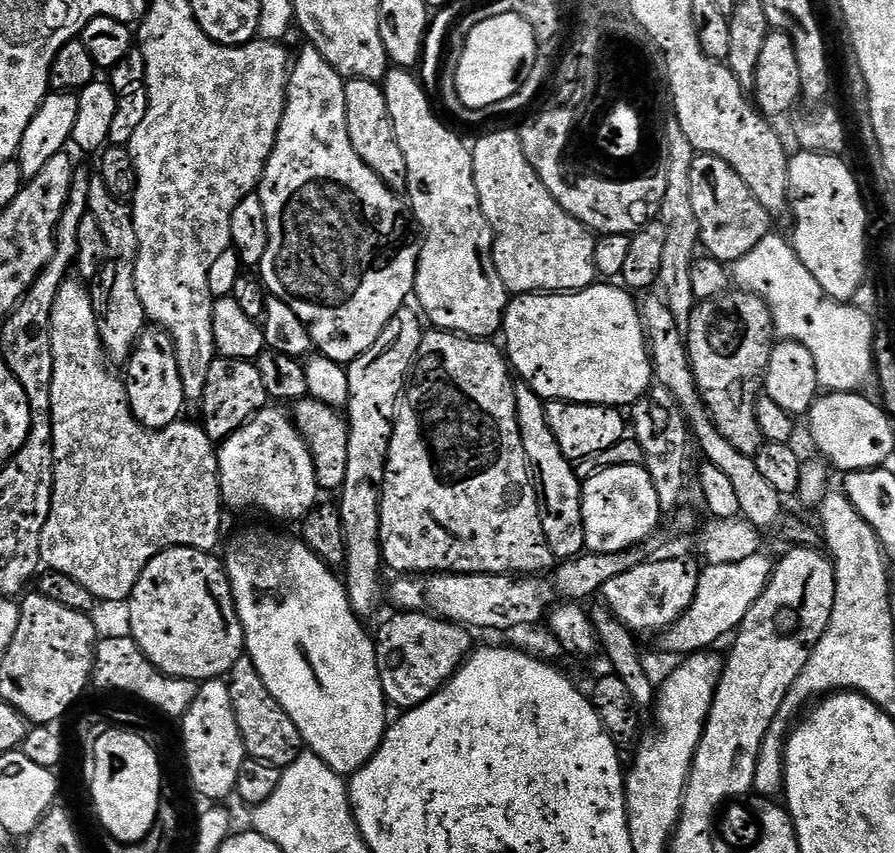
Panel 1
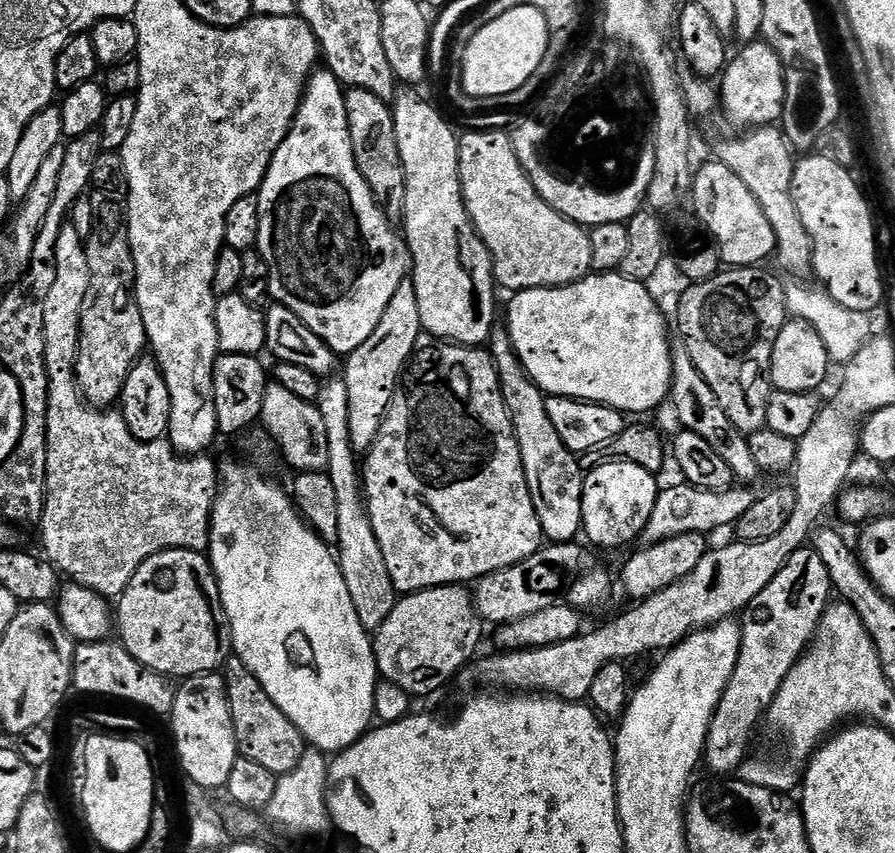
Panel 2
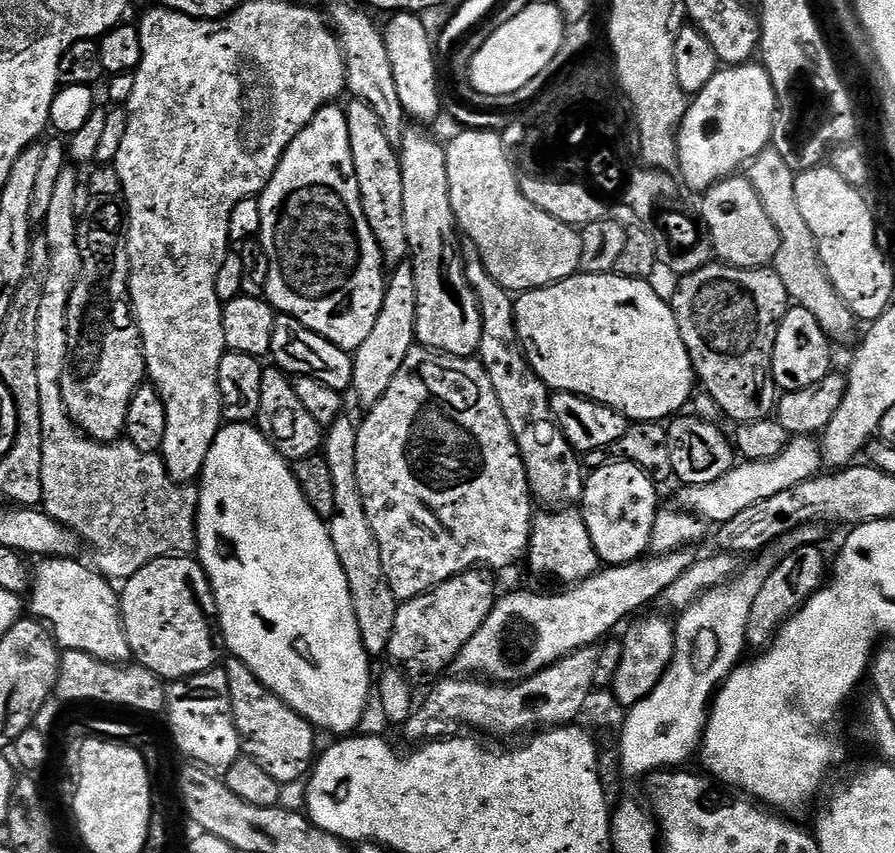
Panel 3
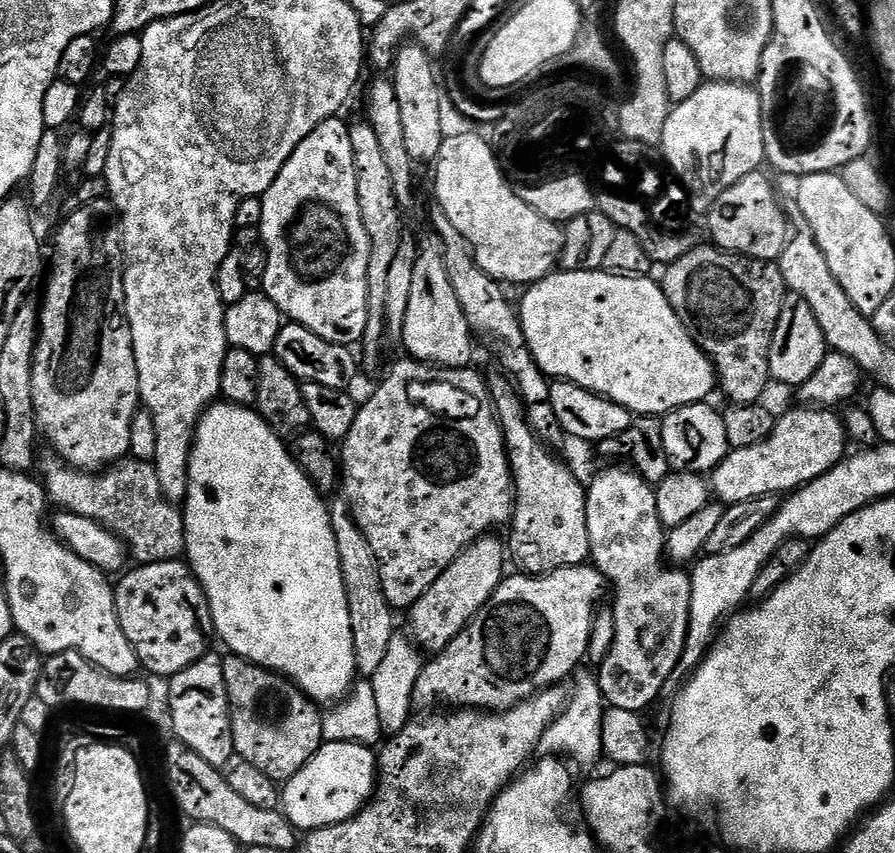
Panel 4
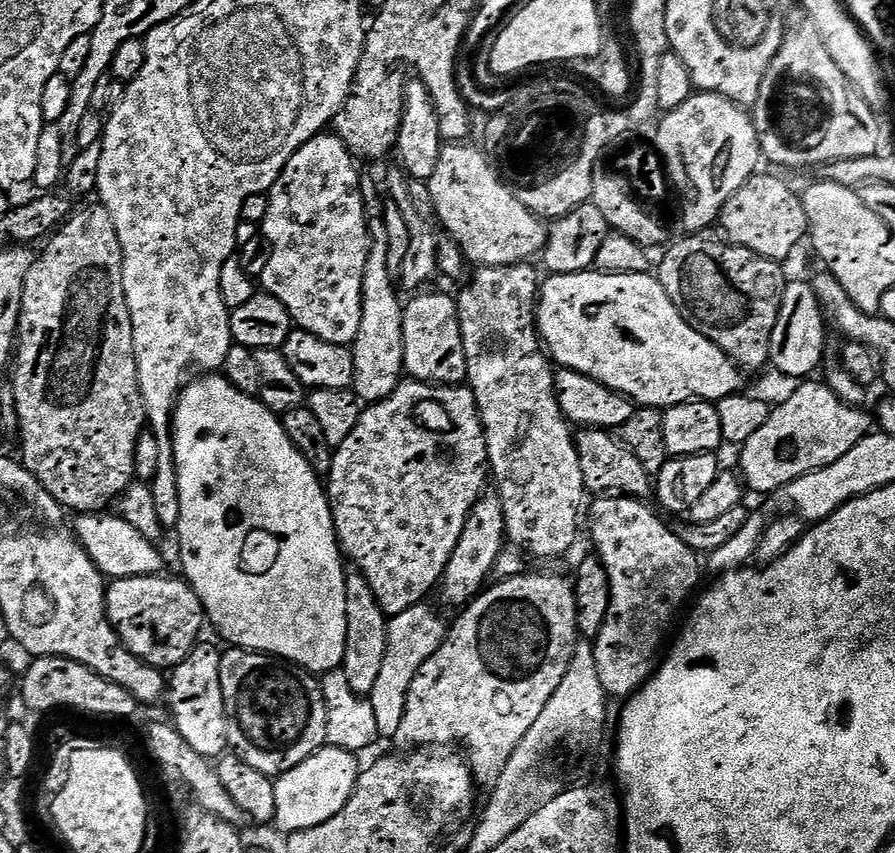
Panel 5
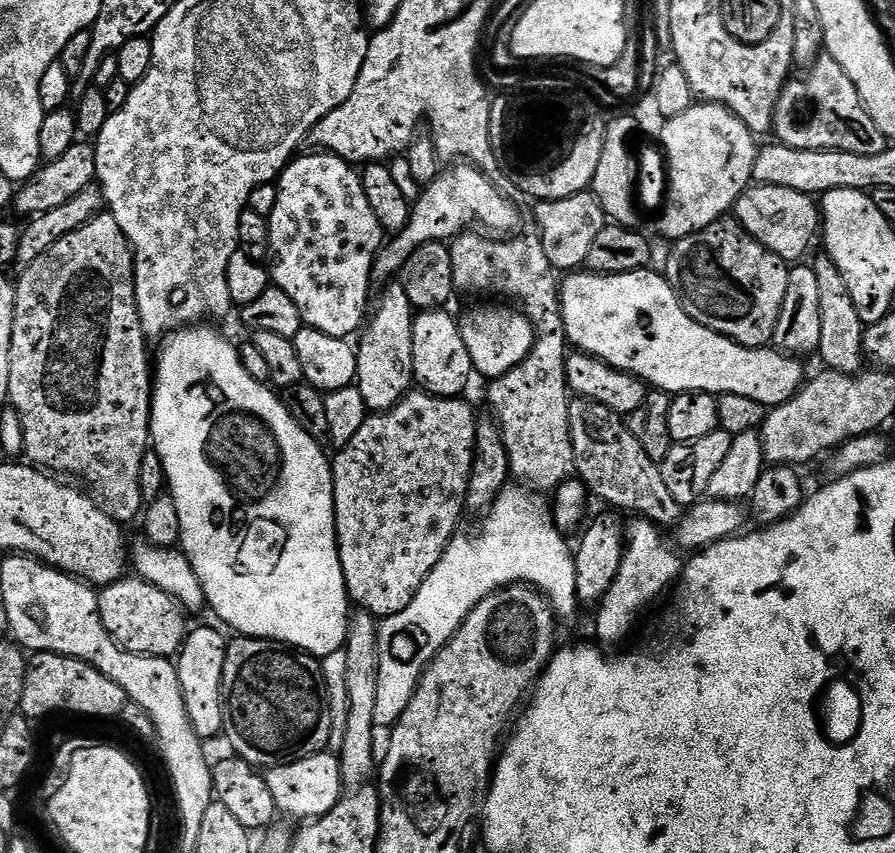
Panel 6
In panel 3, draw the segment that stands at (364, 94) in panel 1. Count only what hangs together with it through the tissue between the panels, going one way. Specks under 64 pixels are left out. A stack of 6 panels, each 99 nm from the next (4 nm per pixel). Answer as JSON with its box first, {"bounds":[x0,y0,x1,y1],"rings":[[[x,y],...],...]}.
{"bounds":[344,99,409,266],"rings":[[[349,99],[344,113],[346,114],[346,130],[350,130],[350,150],[354,158],[354,174],[358,178],[358,190],[362,198],[362,210],[366,214],[366,222],[370,222],[370,230],[374,230],[374,238],[384,255],[385,265],[395,266],[409,259],[408,239],[406,238],[406,218],[402,206],[402,166],[397,145],[386,138],[386,130],[382,130],[382,122],[378,122],[378,114],[370,110],[370,106],[361,100]]]}

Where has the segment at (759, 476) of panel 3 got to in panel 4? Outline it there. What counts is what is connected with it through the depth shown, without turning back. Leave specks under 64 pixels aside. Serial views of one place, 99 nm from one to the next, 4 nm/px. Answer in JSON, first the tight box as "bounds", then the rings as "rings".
{"bounds":[710,406,850,506],"rings":[[[796,406],[793,412],[781,415],[776,421],[774,430],[766,442],[758,442],[758,446],[749,448],[733,448],[719,466],[710,474],[710,488],[715,499],[727,506],[746,502],[755,496],[776,496],[791,494],[802,485],[810,483],[814,478],[826,474],[832,467],[845,459],[844,447],[849,446],[850,439],[845,432],[844,423],[835,411],[815,406]]]}

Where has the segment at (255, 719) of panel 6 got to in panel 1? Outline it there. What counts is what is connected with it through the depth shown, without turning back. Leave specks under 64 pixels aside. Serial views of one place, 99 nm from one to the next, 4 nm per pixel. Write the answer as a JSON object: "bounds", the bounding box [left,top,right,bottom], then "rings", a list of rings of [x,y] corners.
{"bounds":[227,654,302,769],"rings":[[[245,654],[238,662],[234,662],[232,671],[227,677],[230,690],[230,702],[234,702],[234,718],[238,718],[238,730],[242,734],[244,751],[251,759],[273,764],[278,769],[285,769],[299,758],[302,741],[298,726],[290,722],[290,714],[278,706],[274,694],[266,690],[266,682],[262,682],[262,674],[254,666],[254,662]]]}

